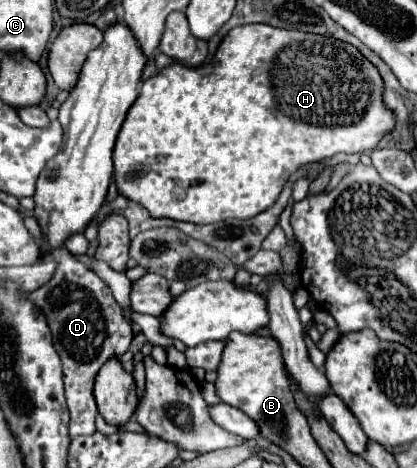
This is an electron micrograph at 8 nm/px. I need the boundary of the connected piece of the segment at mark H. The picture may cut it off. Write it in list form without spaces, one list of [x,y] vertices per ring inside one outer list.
[[[241,25],[231,29],[225,39],[221,41],[215,57],[201,67],[187,67],[181,63],[169,65],[159,71],[155,77],[147,79],[141,85],[141,93],[137,101],[131,105],[121,131],[117,135],[117,143],[113,149],[113,163],[115,163],[115,183],[123,197],[141,203],[151,217],[167,217],[177,221],[191,221],[191,223],[217,223],[225,219],[251,219],[261,211],[269,209],[281,195],[287,177],[297,173],[301,167],[309,163],[319,163],[327,157],[337,153],[363,153],[377,147],[377,143],[395,129],[395,115],[383,103],[385,83],[377,71],[377,67],[367,61],[361,51],[349,43],[343,43],[333,37],[305,33],[305,31],[291,31],[291,29],[277,29],[269,25]]]

